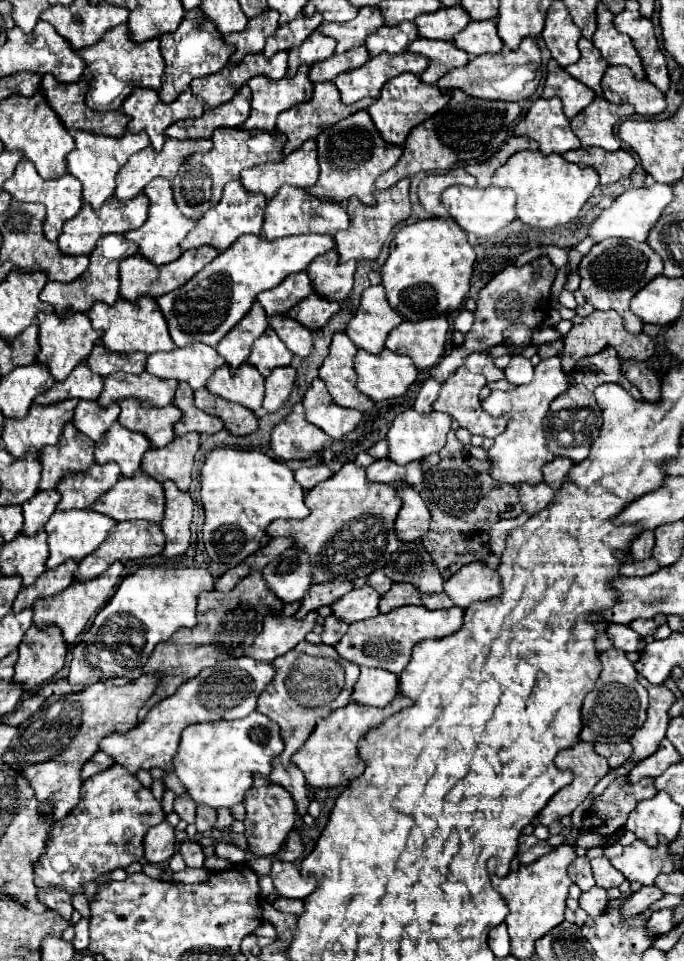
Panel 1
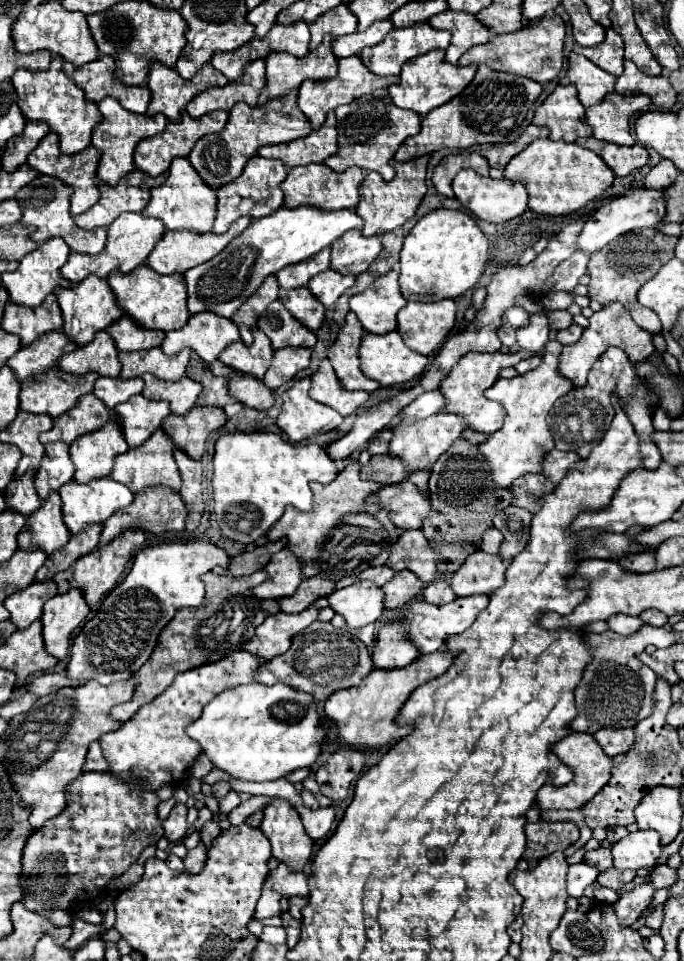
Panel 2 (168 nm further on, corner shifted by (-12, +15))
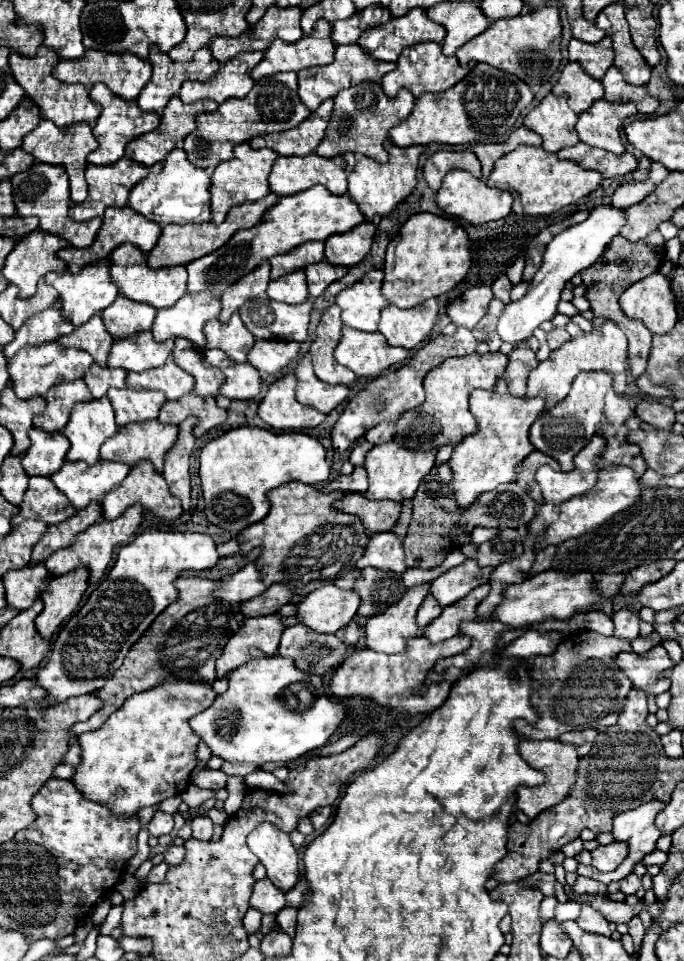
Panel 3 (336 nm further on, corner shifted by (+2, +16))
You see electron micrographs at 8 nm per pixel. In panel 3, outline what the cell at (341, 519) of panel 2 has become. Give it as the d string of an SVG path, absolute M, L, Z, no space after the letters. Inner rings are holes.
M288 482L284 488L276 488L268 494L272 508L268 516L244 532L238 534L240 552L248 554L260 546L262 554L256 560L264 568L264 584L282 582L292 588L294 594L306 596L326 582L332 582L350 570L366 550L370 534L366 532L360 518L336 510L332 504L346 492L320 492L304 482Z

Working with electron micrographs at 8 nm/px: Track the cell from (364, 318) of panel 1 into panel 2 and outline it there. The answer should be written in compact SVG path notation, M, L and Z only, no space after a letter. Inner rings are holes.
M388 271L378 277L364 293L350 297L350 309L358 315L364 331L374 335L386 335L396 329L396 313L408 301L398 289L398 273Z

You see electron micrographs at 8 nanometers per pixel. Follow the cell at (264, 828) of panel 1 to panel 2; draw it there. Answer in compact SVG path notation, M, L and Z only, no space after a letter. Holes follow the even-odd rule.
M274 799L264 809L260 823L262 833L272 843L272 855L290 867L290 871L302 871L310 861L314 841L306 835L300 815L288 801Z

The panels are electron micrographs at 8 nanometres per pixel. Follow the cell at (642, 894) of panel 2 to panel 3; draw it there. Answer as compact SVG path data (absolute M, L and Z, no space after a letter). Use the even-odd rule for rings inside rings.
M588 904L582 906L582 912L580 912L580 916L578 916L576 922L578 922L578 926L580 926L582 930L596 932L596 934L604 934L604 936L610 936L610 934L612 934L608 920L606 920L598 910L594 910L594 908L588 906Z

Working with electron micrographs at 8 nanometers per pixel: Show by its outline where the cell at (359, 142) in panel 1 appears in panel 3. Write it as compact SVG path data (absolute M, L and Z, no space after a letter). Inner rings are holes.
M364 82L352 88L346 88L344 92L338 92L334 98L334 110L330 116L330 124L326 128L326 138L316 148L318 156L334 158L342 156L346 152L352 152L354 156L368 156L384 164L388 160L388 154L384 150L384 140L398 122L406 120L414 108L414 96L410 92L400 90L396 98L388 100L384 96L378 82Z

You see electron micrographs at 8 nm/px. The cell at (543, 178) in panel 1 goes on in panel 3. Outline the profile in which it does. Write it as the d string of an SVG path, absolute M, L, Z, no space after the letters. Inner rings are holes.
M524 146L496 160L486 182L488 186L510 190L514 194L512 208L516 214L546 216L558 212L568 204L578 202L582 196L588 196L598 188L600 180L602 176L598 172L586 170L578 162L560 160L556 154L550 154L540 146Z

